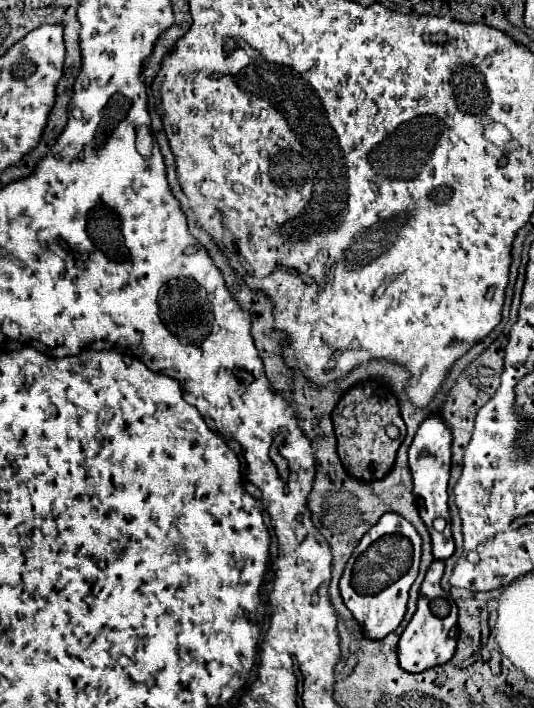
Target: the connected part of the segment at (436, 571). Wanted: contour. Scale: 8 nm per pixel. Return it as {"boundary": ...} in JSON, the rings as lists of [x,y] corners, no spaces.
{"boundary":[[[434,560],[424,582],[420,588],[420,598],[418,598],[418,610],[412,616],[410,624],[402,632],[402,638],[398,642],[398,662],[404,670],[408,672],[422,672],[434,666],[446,664],[454,652],[456,652],[456,640],[450,640],[450,628],[458,622],[458,610],[452,598],[442,590],[440,580],[444,576],[444,562]]]}

